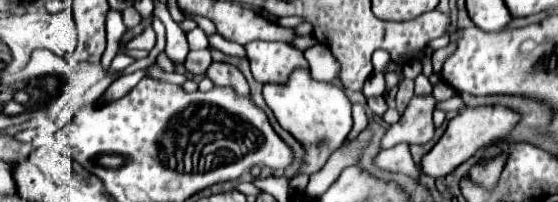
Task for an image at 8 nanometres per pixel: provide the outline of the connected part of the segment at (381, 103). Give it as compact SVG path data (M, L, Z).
M383 95L366 98L368 107L376 114L384 114L388 105Z

